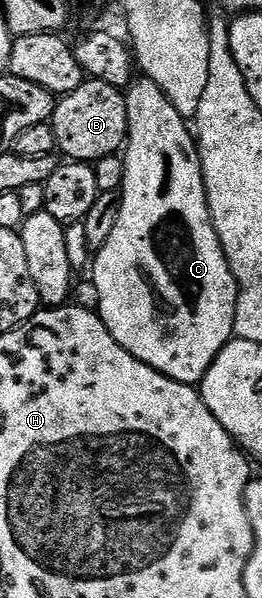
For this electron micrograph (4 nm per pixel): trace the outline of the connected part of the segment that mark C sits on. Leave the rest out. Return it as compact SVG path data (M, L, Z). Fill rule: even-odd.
M143 75L137 76L129 84L124 93L124 102L128 112L128 140L122 153L124 183L122 192L119 194L118 223L114 223L114 231L110 231L110 239L106 239L106 243L100 249L95 250L94 260L90 265L92 285L96 288L96 301L100 304L98 312L105 327L110 331L110 335L127 353L134 355L150 368L166 374L171 381L181 381L184 385L195 386L204 380L206 371L212 366L214 359L226 348L228 342L233 340L236 332L236 304L240 288L236 282L236 276L232 273L231 267L228 266L228 260L222 251L218 235L214 231L214 223L210 219L210 207L202 175L200 151L189 122L173 107L170 99L166 99L166 95L160 90L158 83L154 83L149 77Z

